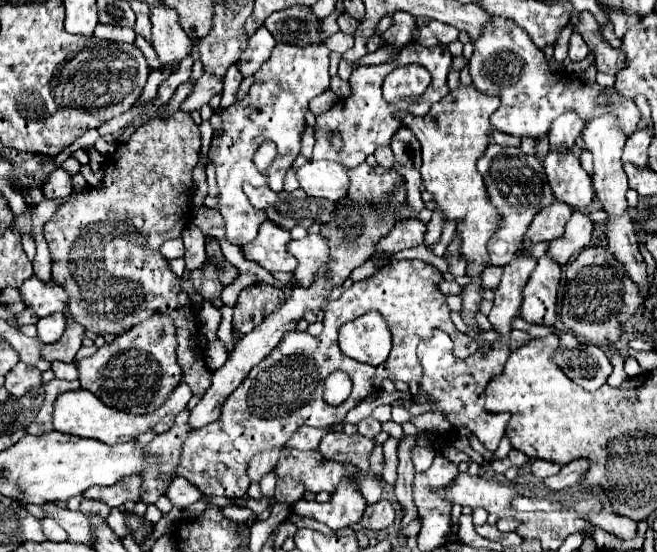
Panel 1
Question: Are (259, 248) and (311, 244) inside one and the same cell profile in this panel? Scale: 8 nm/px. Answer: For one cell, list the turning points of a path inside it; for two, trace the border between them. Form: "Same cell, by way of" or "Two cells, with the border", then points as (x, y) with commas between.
Two cells, with the border (293, 240), (291, 240), (290, 244), (287, 246), (289, 252), (298, 260), (298, 268), (293, 273)

